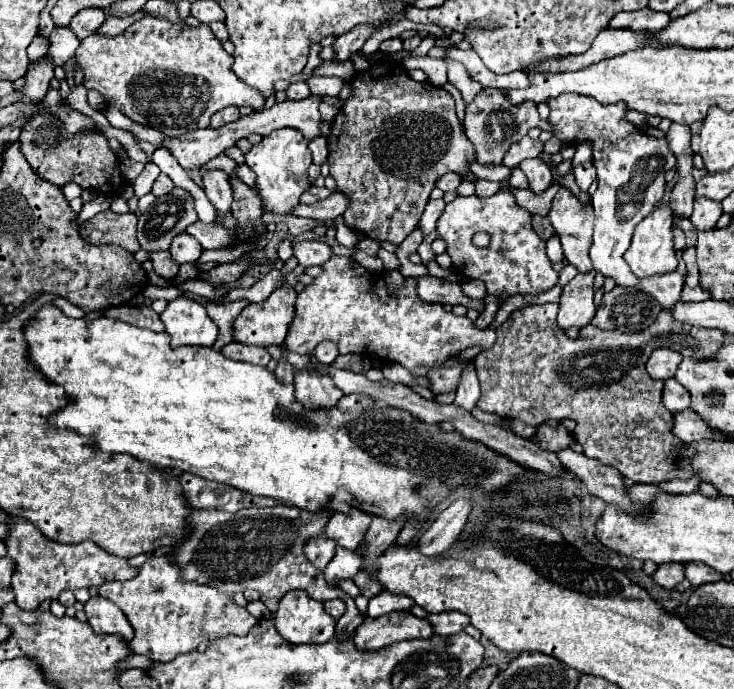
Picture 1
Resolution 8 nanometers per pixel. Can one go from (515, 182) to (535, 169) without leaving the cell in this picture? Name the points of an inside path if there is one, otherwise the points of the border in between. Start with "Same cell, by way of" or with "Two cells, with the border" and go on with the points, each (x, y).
Two cells, with the border (519, 167), (524, 172), (524, 175), (526, 175), (527, 177), (529, 188)

